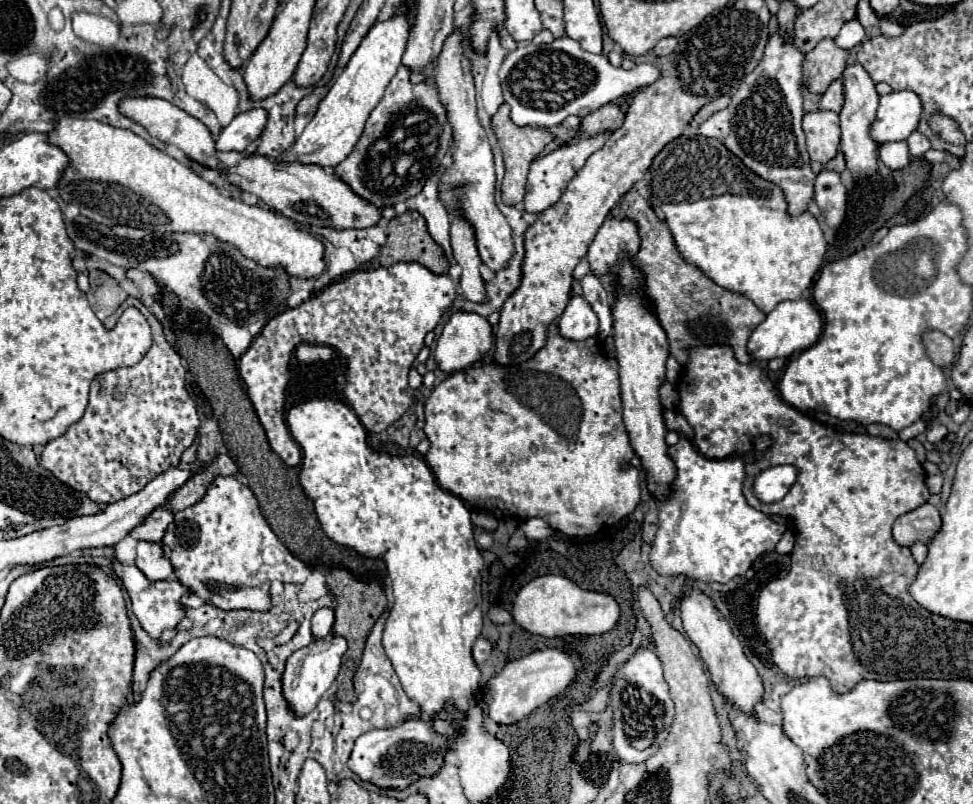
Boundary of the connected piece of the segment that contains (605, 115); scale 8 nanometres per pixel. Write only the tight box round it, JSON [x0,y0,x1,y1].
[571,105,625,143]

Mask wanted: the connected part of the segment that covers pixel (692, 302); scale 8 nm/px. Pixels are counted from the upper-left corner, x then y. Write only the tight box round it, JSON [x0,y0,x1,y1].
[611,189,765,365]

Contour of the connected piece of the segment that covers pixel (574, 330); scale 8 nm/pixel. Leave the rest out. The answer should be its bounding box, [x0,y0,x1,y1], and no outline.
[557,295,597,341]

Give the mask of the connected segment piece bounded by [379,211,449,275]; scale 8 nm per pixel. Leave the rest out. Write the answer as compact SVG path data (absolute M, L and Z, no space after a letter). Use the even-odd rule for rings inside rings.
M405 211L401 217L391 219L385 227L385 235L387 235L387 243L381 247L381 257L379 257L379 263L383 267L389 267L397 261L407 261L407 263L415 261L419 265L425 265L431 273L437 273L437 275L443 275L449 271L449 261L443 249L429 237L425 219L417 211Z

